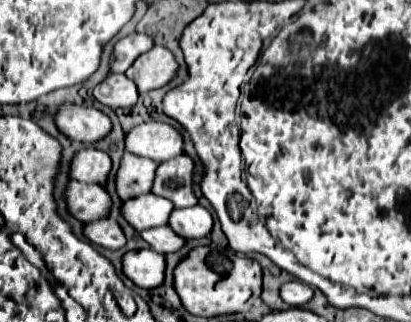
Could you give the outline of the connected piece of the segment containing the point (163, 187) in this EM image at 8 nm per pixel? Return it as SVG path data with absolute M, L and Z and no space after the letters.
M187 154L161 162L155 172L155 182L151 192L173 202L175 208L195 206L197 198L193 194L193 160Z

